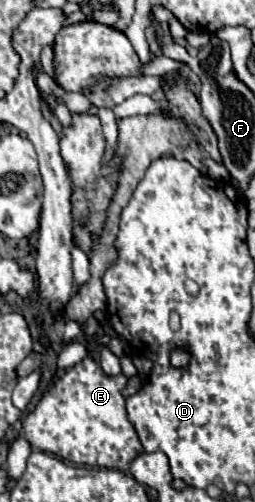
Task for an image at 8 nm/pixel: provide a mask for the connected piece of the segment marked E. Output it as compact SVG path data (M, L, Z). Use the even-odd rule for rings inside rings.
M85 358L67 370L45 392L37 408L23 420L25 440L43 452L61 456L67 462L79 466L99 466L129 470L133 460L143 452L139 436L135 434L125 412L125 398L121 390L127 378L107 376L93 358Z

